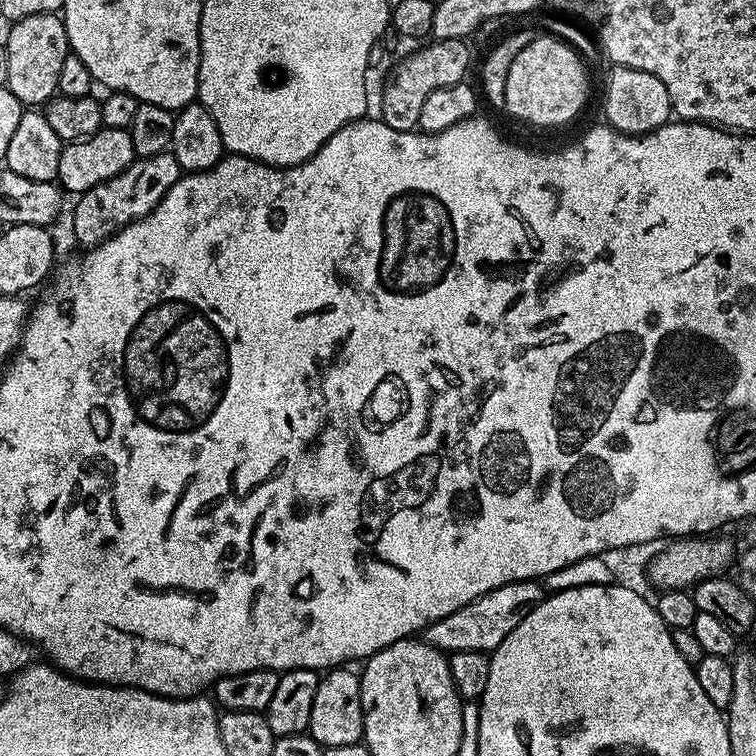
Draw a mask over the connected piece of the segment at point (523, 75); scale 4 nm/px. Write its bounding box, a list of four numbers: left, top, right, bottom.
[503,35,588,128]

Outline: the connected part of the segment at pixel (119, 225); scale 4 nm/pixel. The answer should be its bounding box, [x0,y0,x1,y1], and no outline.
[72,151,182,246]

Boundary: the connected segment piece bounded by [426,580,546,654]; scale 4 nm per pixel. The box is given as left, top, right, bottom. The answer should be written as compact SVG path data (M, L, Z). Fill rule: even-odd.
M519 580L482 594L474 602L462 606L462 610L454 610L454 614L431 624L426 629L427 643L445 654L462 650L491 654L502 642L502 638L506 638L506 634L510 634L510 630L514 630L514 626L518 626L518 622L522 622L522 618L526 618L526 614L530 614L534 606L542 603L546 592L540 586L534 580Z

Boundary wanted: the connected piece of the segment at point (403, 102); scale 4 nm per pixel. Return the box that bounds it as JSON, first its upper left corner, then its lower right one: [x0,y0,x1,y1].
[379,39,472,132]

